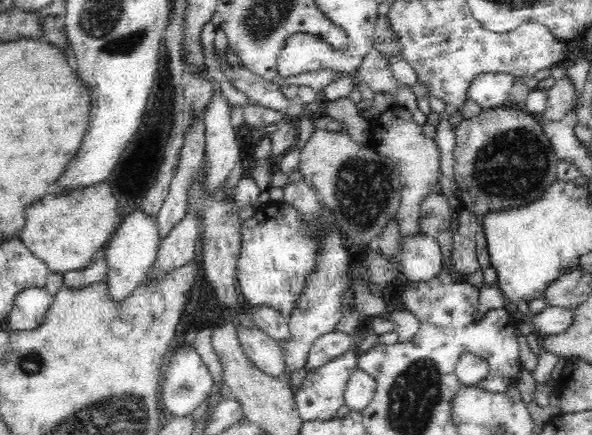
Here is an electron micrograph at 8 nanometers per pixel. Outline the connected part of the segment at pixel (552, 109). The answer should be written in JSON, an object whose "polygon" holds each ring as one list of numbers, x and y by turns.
{"polygon":[[566,76,562,80,551,81,547,106,540,115,541,120,546,122,562,121,570,108,574,106,575,99,576,94,571,78]]}

